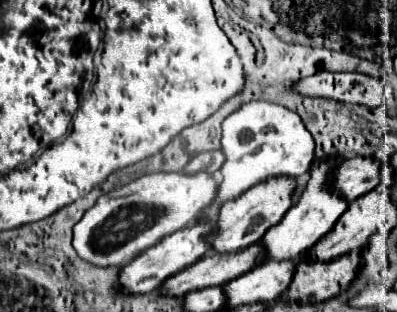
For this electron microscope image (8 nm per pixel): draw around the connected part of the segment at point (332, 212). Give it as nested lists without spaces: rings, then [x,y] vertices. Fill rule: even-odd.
[[[316,162],[312,168],[312,178],[302,192],[302,196],[286,210],[282,220],[266,230],[266,234],[260,240],[260,246],[264,248],[264,262],[268,260],[292,260],[294,264],[300,264],[304,252],[308,252],[340,218],[340,214],[346,210],[346,200],[336,196],[330,186],[328,178],[332,172],[332,162]]]

